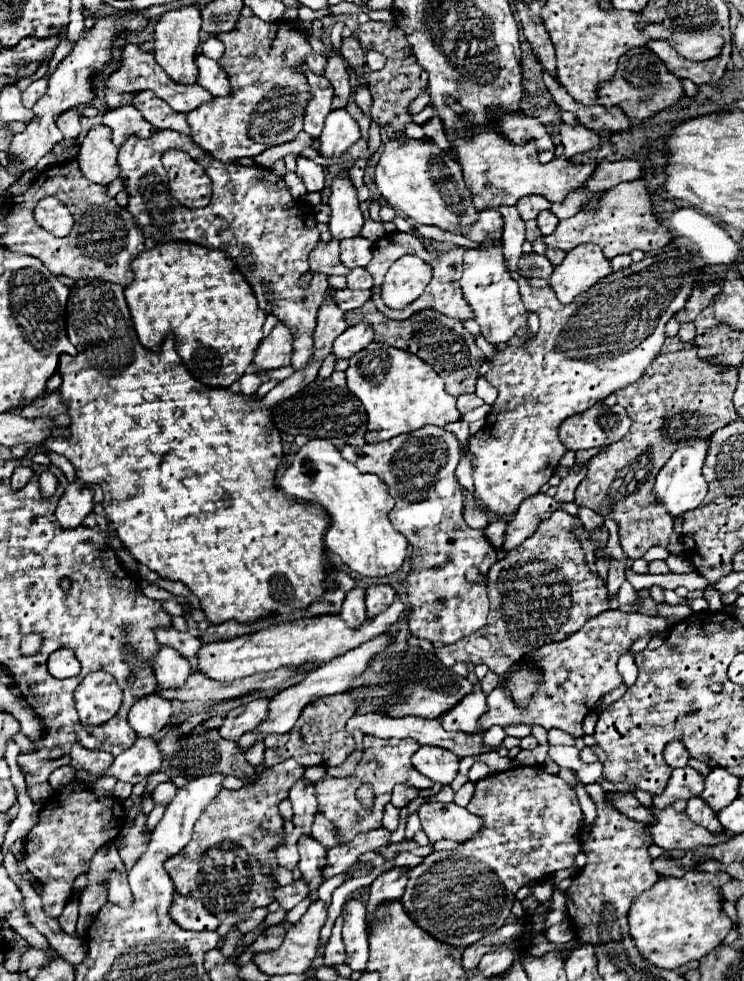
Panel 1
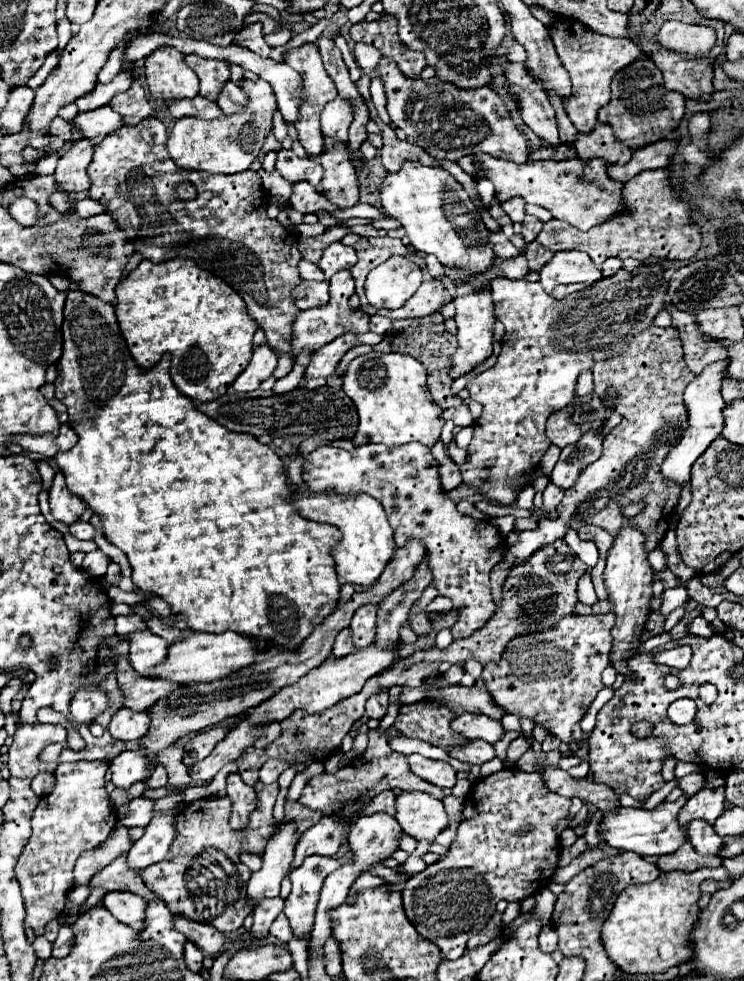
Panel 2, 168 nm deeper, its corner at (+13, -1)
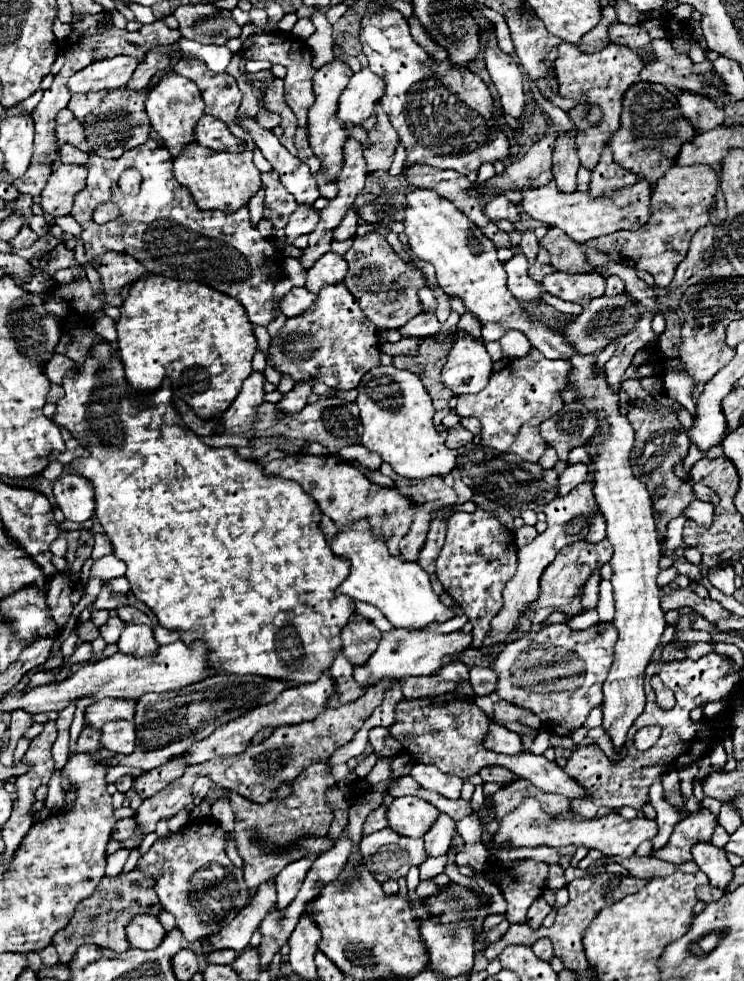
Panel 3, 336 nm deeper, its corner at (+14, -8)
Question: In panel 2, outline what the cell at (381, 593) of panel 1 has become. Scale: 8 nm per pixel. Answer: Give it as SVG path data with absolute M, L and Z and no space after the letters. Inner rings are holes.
M371 603L355 611L349 629L357 649L363 649L375 643L375 613L377 613L377 605L371 605Z

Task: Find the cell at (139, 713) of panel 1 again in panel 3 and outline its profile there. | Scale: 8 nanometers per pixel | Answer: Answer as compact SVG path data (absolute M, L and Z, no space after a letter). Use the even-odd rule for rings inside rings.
M108 722L102 728L102 746L116 754L130 754L136 748L134 722Z

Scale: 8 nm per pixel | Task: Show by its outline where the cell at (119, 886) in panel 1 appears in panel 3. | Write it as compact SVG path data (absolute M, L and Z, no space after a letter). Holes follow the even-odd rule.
M152 914L134 916L134 920L130 920L124 930L126 930L130 946L142 948L142 950L156 948L160 944L160 940L164 938L164 934L166 934L166 930L158 922L158 918L152 916Z

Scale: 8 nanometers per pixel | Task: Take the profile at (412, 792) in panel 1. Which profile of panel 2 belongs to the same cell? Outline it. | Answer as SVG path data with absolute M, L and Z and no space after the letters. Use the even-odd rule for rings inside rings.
M381 791L361 811L361 815L373 815L373 813L389 813L389 815L395 815L395 795L393 795L393 791Z

